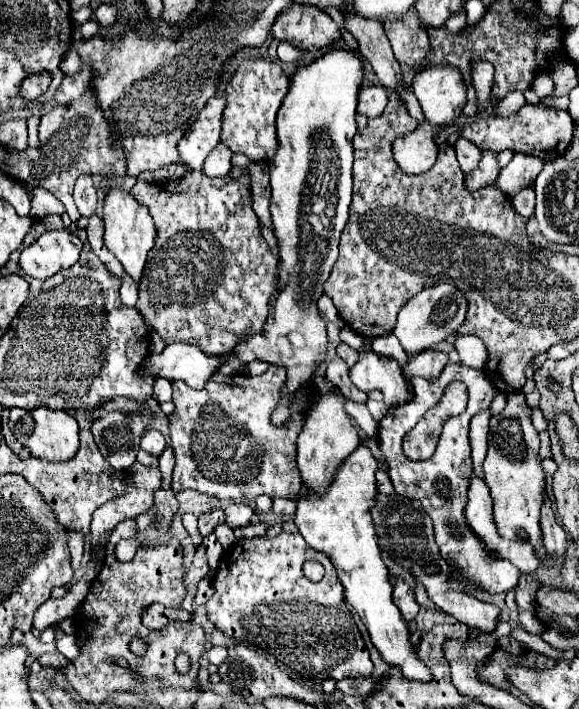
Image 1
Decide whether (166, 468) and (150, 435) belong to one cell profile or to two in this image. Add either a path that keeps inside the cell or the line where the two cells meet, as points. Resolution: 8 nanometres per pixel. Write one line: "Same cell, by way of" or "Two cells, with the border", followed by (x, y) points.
Two cells, with the border (158, 457), (163, 453), (163, 450), (165, 450), (165, 448), (168, 446)

